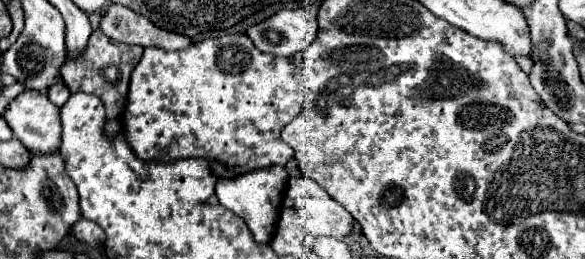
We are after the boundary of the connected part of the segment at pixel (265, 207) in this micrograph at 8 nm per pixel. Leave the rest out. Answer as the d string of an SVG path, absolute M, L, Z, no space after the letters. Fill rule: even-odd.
M269 166L265 170L253 170L253 174L241 174L241 178L223 178L215 184L215 194L219 202L233 214L245 220L253 238L257 242L269 242L273 230L277 228L277 214L281 212L281 198L287 190L287 168Z

